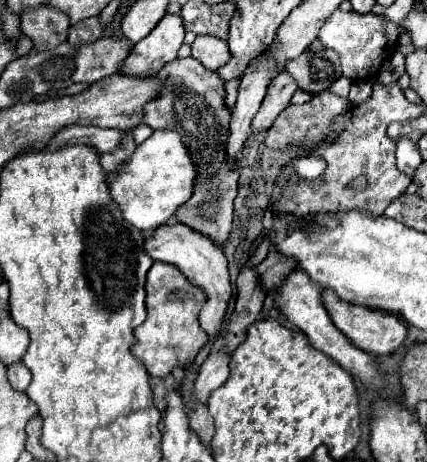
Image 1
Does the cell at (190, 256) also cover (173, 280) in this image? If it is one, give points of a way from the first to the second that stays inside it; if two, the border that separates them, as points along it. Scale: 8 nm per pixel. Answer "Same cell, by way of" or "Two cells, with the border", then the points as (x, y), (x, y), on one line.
Two cells, with the border (154, 262), (160, 261), (161, 263), (175, 265), (193, 285), (200, 287), (206, 293), (206, 301), (201, 309), (199, 321), (211, 341)

